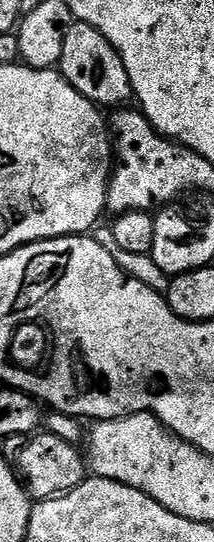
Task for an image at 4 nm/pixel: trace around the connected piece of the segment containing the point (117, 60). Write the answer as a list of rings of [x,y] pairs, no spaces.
[[[74,22],[70,26],[66,42],[62,46],[62,58],[58,68],[68,79],[70,86],[74,86],[74,90],[78,90],[97,106],[124,106],[133,99],[132,83],[126,74],[126,66],[122,66],[122,58],[94,26],[79,22]]]

